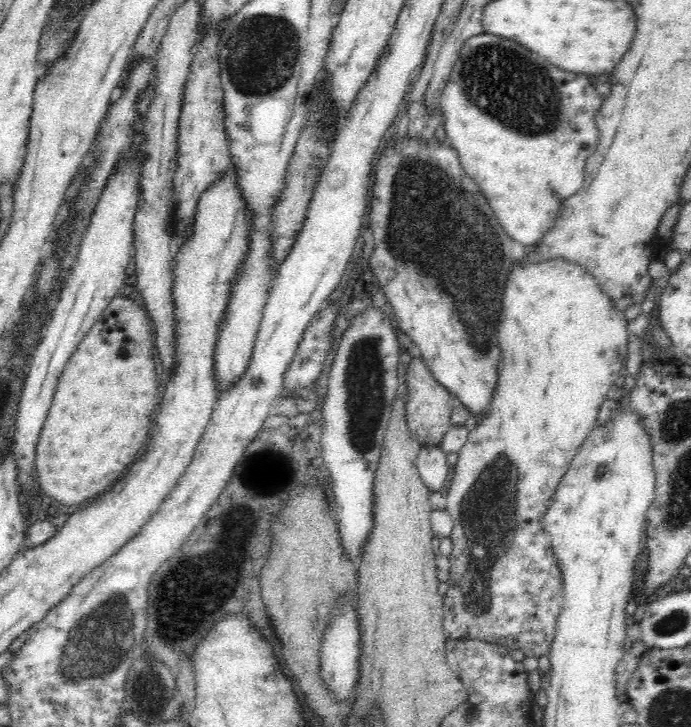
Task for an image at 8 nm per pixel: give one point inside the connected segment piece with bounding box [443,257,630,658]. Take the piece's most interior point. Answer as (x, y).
(563, 342)

